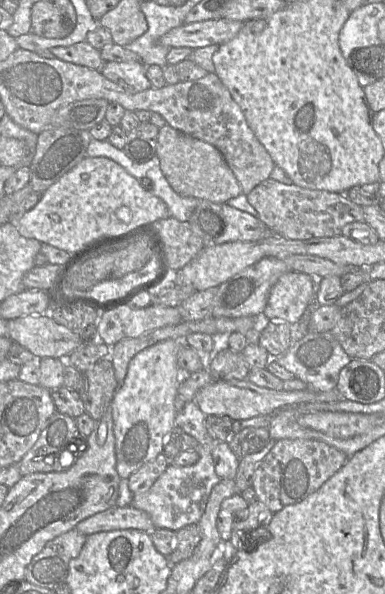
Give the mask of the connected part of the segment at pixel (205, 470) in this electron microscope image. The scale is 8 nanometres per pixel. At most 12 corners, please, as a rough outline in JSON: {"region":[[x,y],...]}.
{"region":[[194,400],[175,426],[198,441],[199,460],[169,464],[130,506],[155,528],[198,524],[221,481],[207,415]]}

